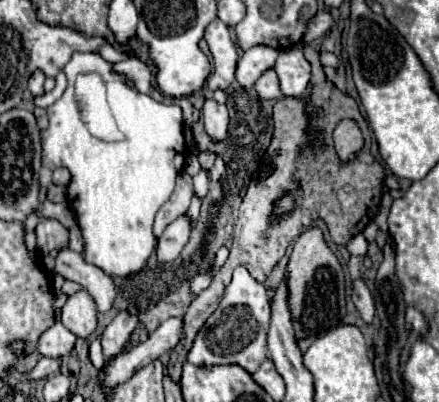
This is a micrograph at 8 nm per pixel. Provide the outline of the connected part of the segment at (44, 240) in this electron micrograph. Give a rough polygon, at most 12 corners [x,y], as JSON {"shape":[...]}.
{"shape":[[58,220],[36,226],[38,252],[68,248],[70,232]]}

